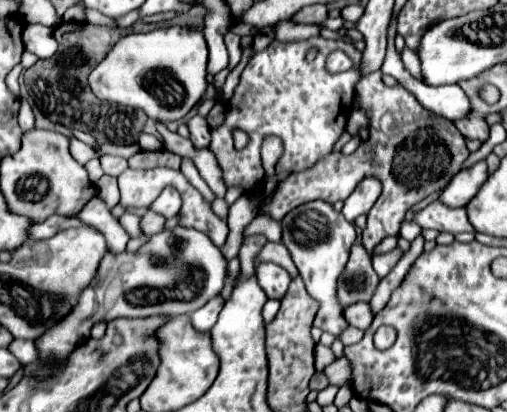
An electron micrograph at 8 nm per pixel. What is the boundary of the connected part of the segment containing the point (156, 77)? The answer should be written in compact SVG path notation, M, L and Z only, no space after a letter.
M158 28L146 34L124 36L108 56L90 72L88 82L100 100L140 108L152 120L180 120L206 90L208 48L202 32L184 28Z

